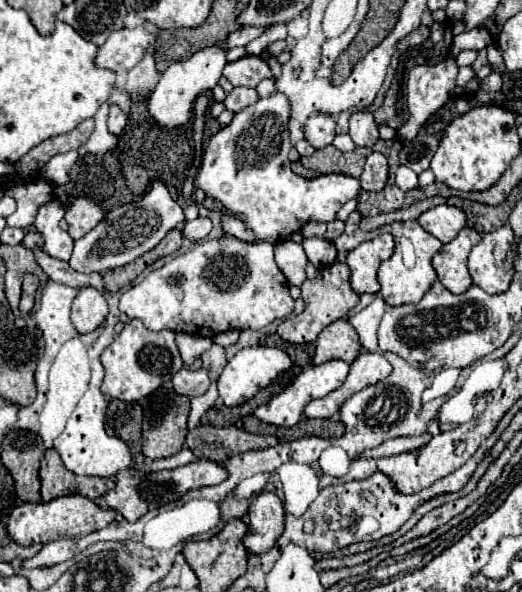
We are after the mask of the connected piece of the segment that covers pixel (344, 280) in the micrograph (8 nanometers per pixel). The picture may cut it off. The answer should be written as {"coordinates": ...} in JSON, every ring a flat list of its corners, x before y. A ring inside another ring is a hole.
{"coordinates":[[334,263,334,265,326,267,326,269,320,269,320,271,318,271,318,277,316,277,314,281,306,279,300,289,302,289,302,297,304,297,304,301,306,301,304,313,300,313,300,315,296,315,296,317,290,317,290,319,284,319,284,321,278,325,278,335,280,335,284,341,288,341,288,343,300,343,300,345,304,345,304,343,316,341,318,333,320,333,326,325,330,325,330,323,334,323,334,321,346,317,348,311,350,311,350,309,358,303,358,299,360,299,358,293,354,293,352,287,350,287,350,269,348,269,346,263]]}

